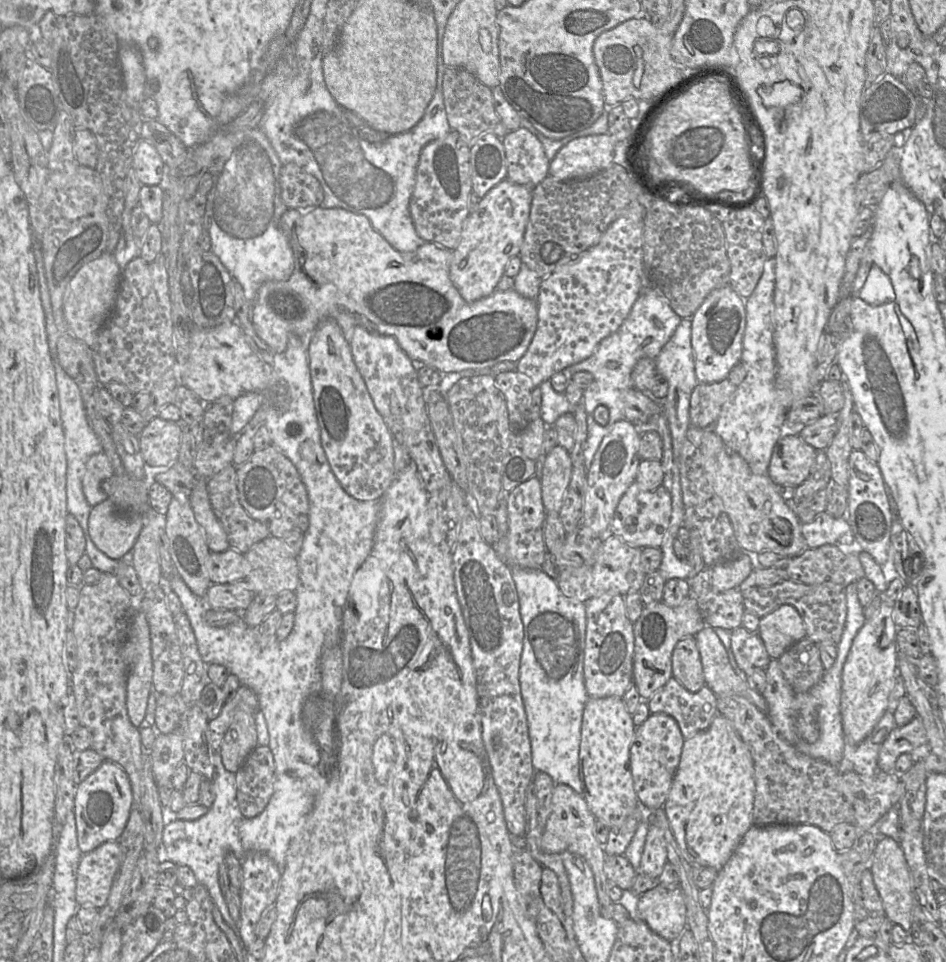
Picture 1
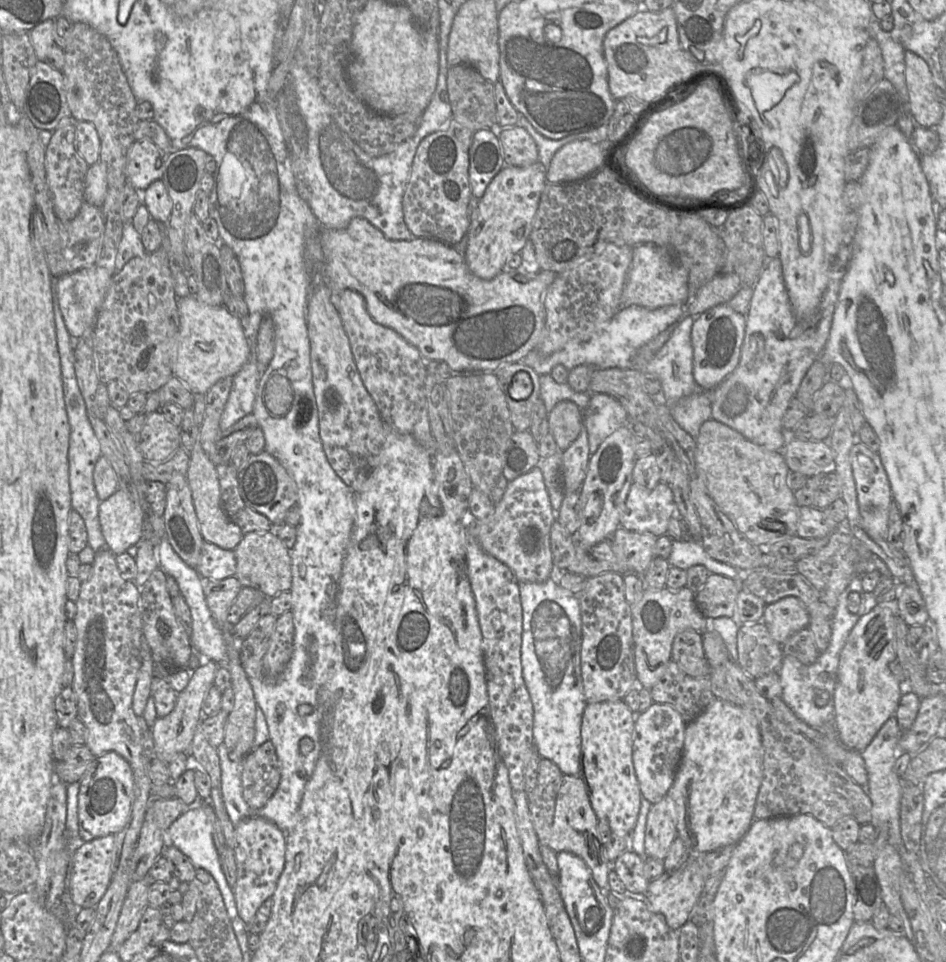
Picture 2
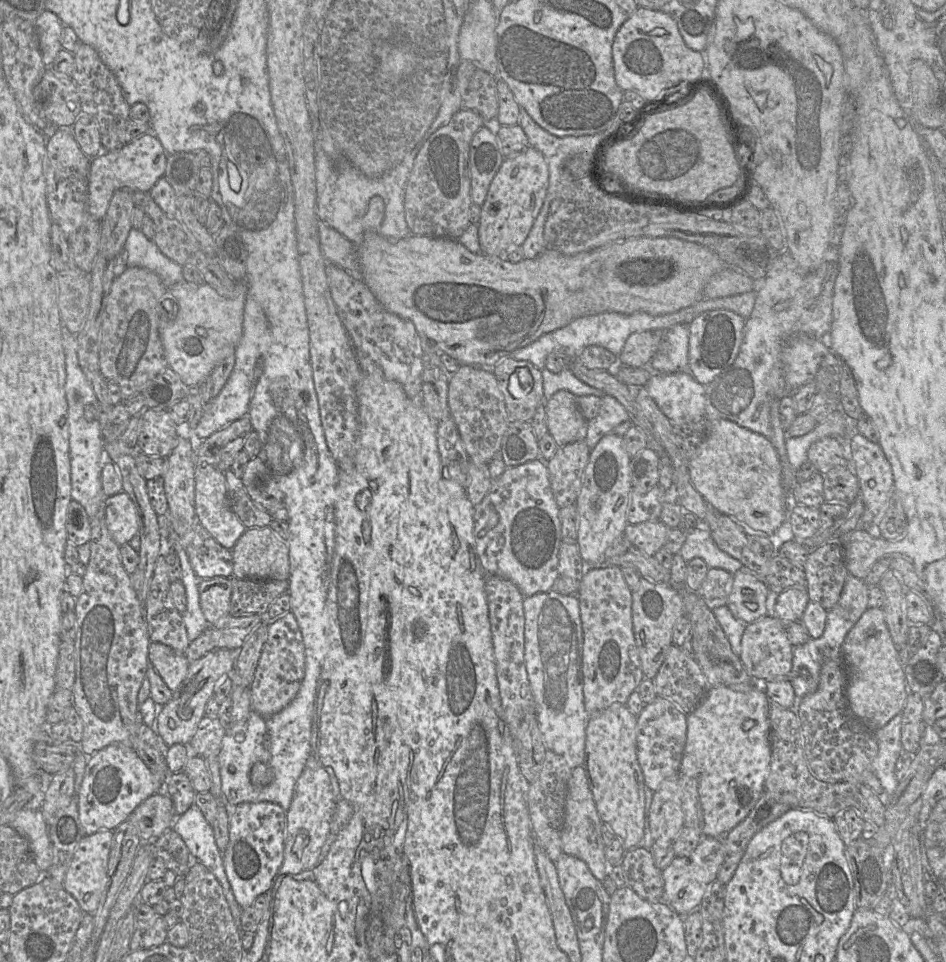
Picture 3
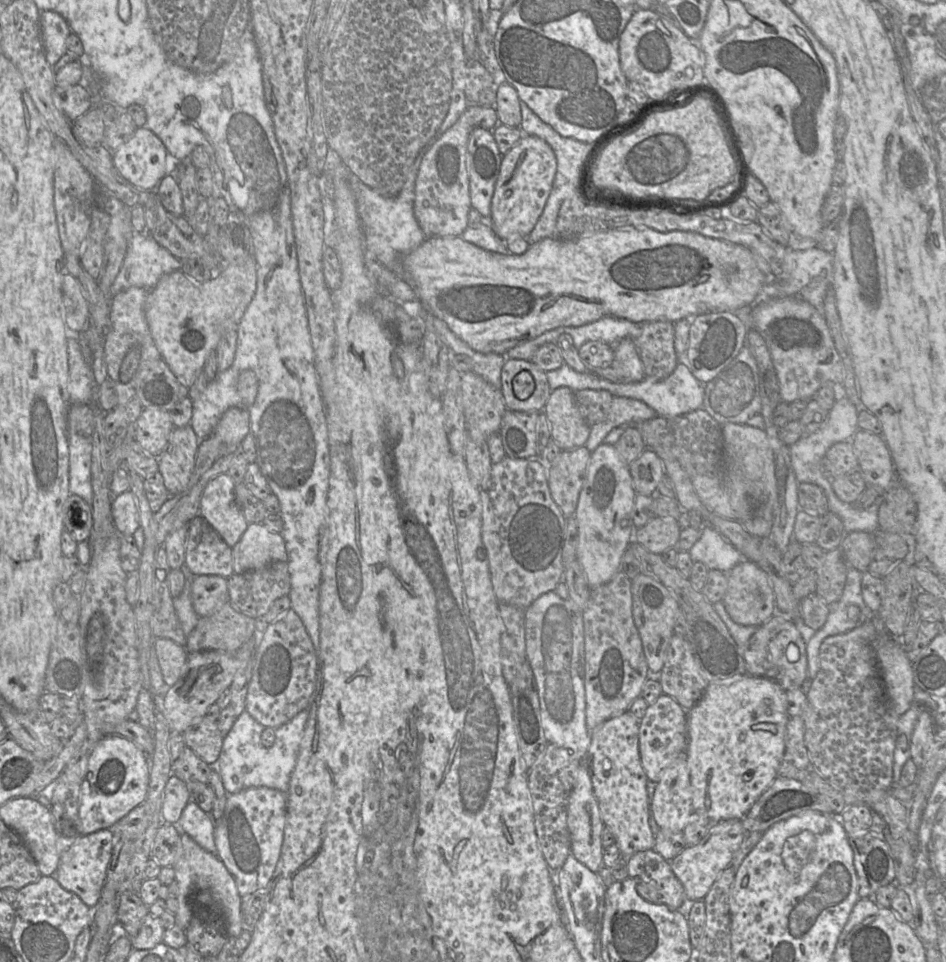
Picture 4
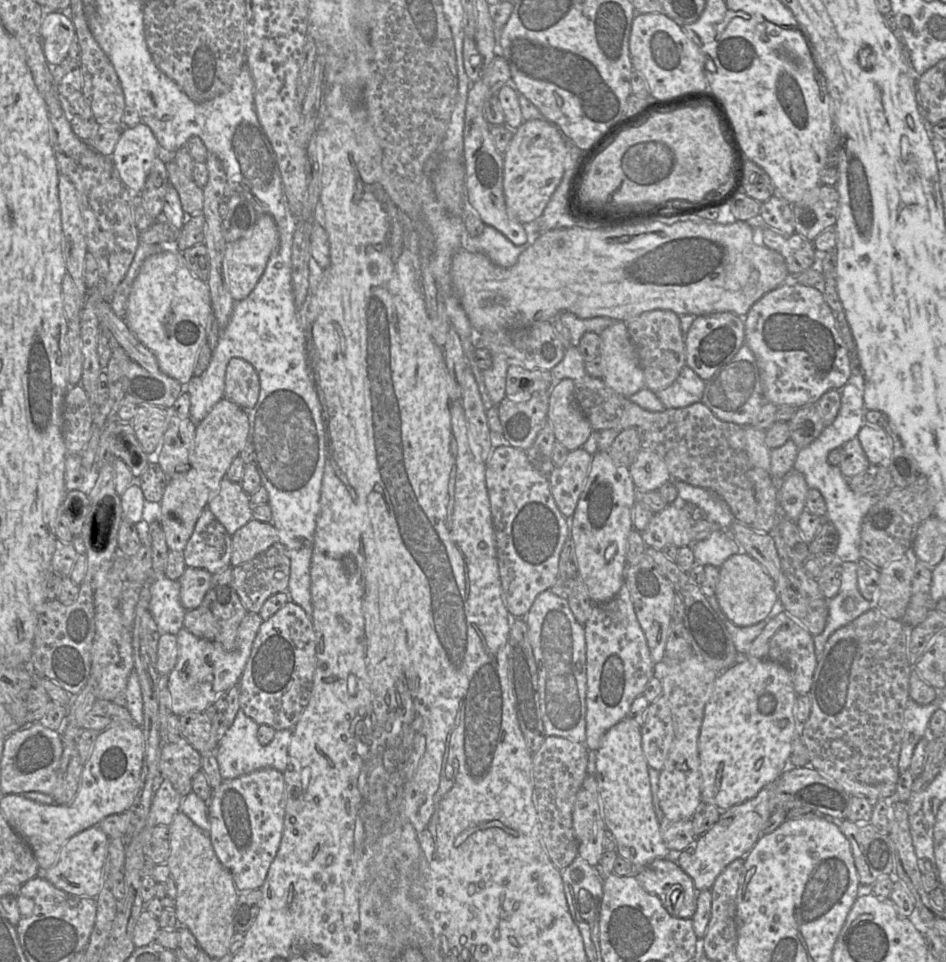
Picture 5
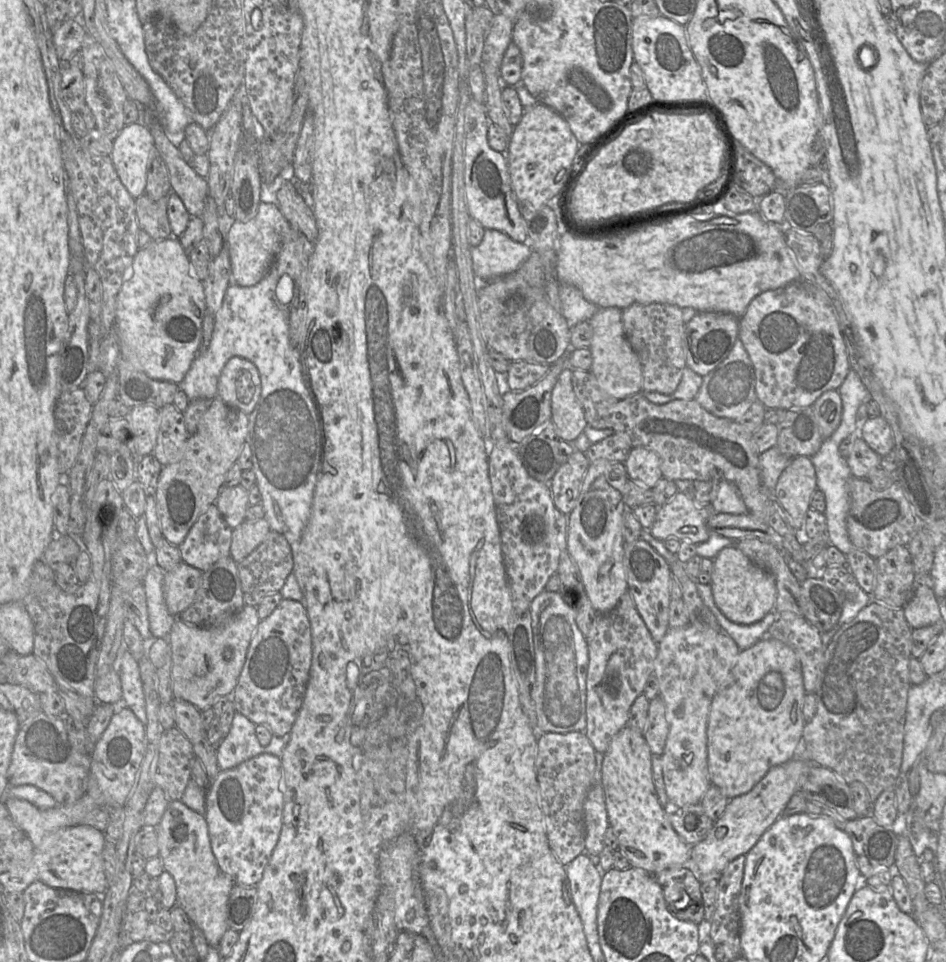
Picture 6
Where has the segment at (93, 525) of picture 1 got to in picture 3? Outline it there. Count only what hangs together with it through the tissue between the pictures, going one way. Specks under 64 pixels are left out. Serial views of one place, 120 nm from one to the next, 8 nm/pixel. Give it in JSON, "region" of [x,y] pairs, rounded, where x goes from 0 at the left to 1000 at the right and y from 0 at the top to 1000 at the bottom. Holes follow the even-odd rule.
{"region":[[[128,510],[109,522],[112,548],[119,561],[129,568],[148,551],[148,535],[136,515]]]}

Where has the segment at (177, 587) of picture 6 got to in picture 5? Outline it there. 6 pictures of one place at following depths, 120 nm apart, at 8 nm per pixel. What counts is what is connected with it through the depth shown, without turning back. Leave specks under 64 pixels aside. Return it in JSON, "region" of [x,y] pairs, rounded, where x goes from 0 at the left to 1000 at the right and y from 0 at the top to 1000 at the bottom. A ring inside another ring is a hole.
{"region":[[[198,589],[188,602],[190,624],[197,634],[208,632],[219,616],[224,597],[217,591]]]}

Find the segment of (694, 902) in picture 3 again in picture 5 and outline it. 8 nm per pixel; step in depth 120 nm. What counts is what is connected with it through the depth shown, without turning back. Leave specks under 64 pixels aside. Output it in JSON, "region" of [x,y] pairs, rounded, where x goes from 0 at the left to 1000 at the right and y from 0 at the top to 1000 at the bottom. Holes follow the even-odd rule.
{"region":[[[817,814],[816,816],[807,818],[797,830],[762,844],[760,852],[746,866],[737,870],[734,876],[714,889],[714,895],[730,912],[738,926],[752,924],[761,907],[776,894],[786,892],[800,873],[804,869],[808,869],[804,868],[804,864],[819,842],[820,827]]]}

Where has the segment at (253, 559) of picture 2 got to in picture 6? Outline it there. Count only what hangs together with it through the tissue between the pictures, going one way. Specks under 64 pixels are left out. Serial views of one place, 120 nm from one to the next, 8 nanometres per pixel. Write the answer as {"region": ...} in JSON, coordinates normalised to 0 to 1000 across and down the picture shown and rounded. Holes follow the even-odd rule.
{"region":[[[280,537],[272,541],[259,541],[245,551],[243,578],[249,585],[255,584],[278,563],[285,551]]]}

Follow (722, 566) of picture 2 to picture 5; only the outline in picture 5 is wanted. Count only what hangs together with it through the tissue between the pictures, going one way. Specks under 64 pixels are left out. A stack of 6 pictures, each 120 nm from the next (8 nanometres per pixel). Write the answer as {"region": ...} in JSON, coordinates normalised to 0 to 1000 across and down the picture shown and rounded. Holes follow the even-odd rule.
{"region":[[[758,551],[732,567],[735,584],[758,590],[772,578],[785,574],[770,551]]]}

